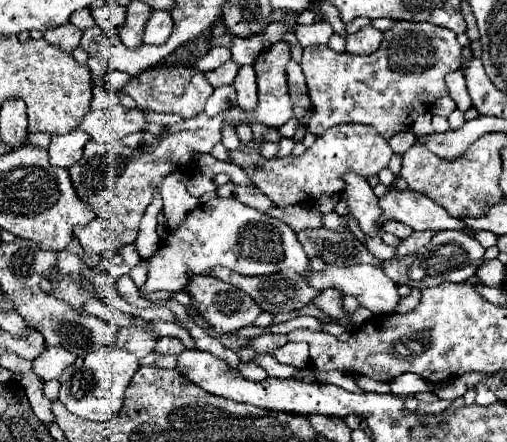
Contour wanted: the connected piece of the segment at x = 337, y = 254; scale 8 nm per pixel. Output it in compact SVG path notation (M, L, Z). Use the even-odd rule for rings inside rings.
M326 226L322 230L300 230L298 242L306 250L306 256L322 258L326 264L350 266L350 264L380 264L380 258L368 252L364 244L360 244L348 232L332 232Z

